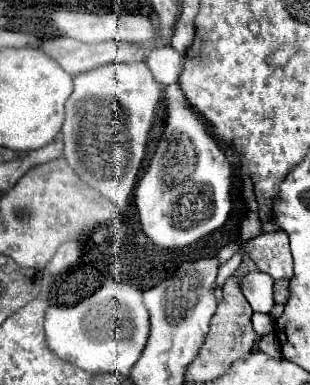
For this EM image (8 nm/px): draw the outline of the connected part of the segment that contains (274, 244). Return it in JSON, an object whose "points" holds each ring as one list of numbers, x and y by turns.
{"points":[[276,230,272,234,262,234,248,242,248,256,256,262,256,266,270,274,274,280,292,278,292,252,288,234,284,230]]}

